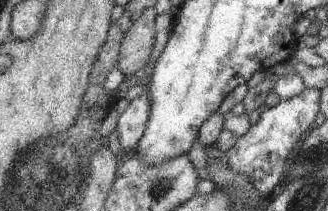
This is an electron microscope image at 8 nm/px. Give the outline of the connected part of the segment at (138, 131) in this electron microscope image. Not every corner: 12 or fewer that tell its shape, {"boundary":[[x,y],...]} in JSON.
{"boundary":[[148,94],[132,99],[118,117],[126,156],[138,148],[149,117]]}

